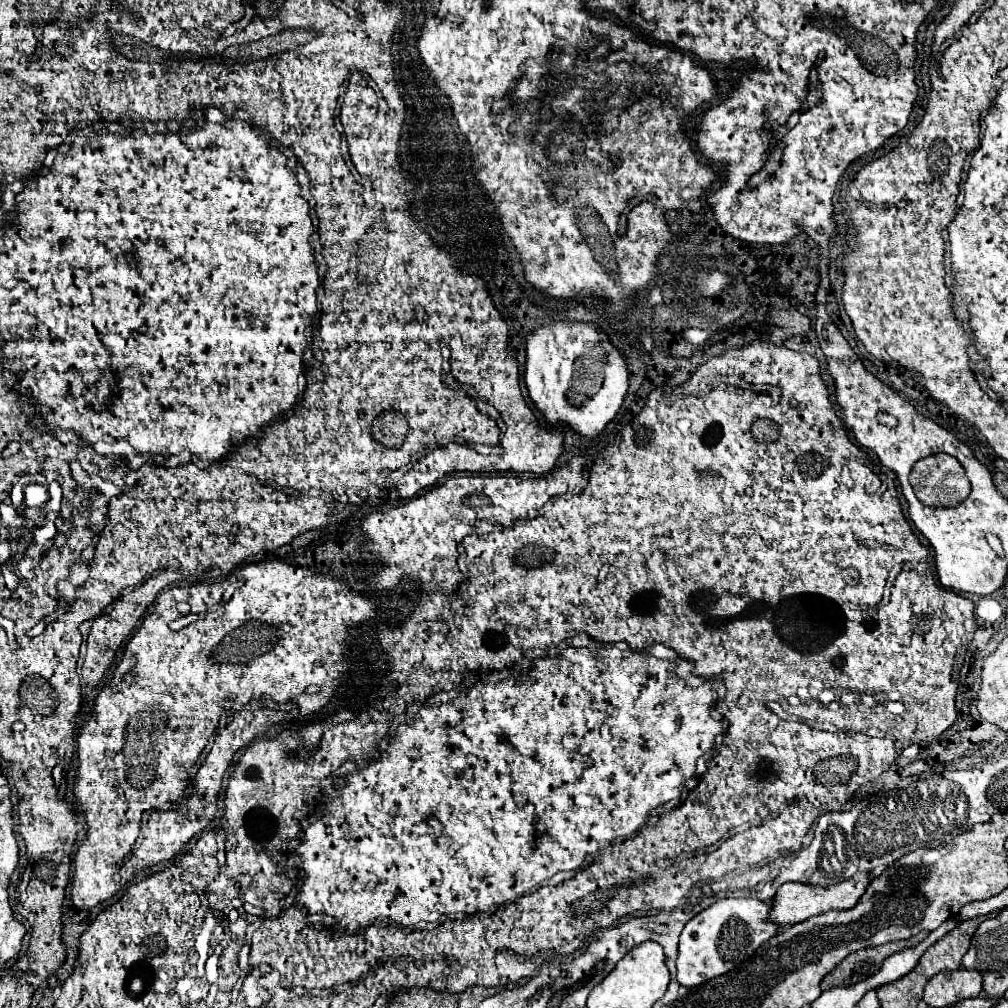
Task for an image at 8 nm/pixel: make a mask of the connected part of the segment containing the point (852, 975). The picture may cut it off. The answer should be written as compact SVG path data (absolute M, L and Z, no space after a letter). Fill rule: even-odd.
M920 932L916 934L914 938L910 940L900 940L900 942L890 942L890 944L884 944L884 946L874 946L874 948L864 948L864 950L858 950L850 956L846 956L838 966L836 970L832 970L824 980L822 980L822 990L830 990L834 986L854 986L858 984L860 980L866 980L870 978L872 974L876 974L882 966L882 962L904 950L904 948L910 948L910 946L916 946L920 944L924 938L928 936L928 932Z

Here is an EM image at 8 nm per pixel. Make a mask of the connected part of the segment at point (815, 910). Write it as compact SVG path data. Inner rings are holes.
M858 872L854 878L840 882L836 886L828 886L828 888L818 888L818 886L808 886L808 884L796 884L796 882L788 882L784 886L778 888L774 900L772 900L772 908L770 908L770 922L778 922L778 926L792 926L796 922L804 922L812 916L818 914L826 914L830 910L850 910L856 906L856 902L860 900L860 896L864 894L866 886L870 884L870 874L868 872Z

